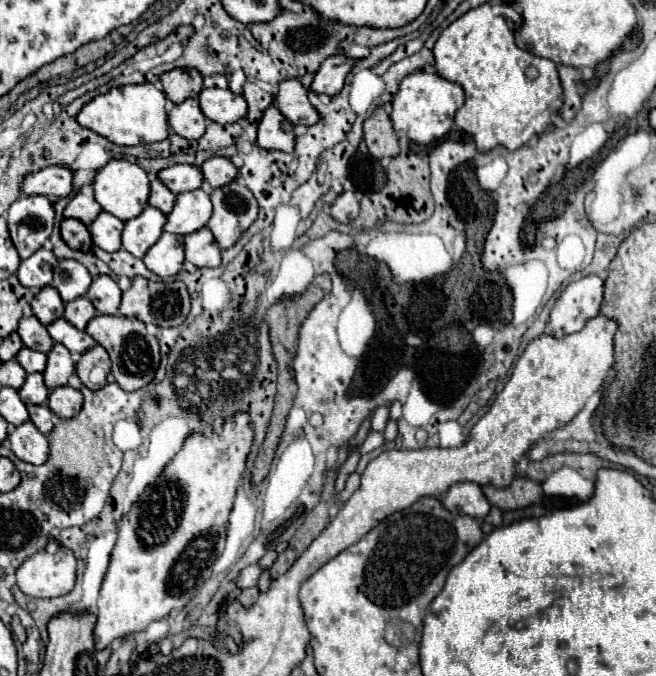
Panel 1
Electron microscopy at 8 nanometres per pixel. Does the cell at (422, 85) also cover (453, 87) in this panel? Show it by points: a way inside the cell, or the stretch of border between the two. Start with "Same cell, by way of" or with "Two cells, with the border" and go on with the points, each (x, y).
Same cell, by way of (437, 88)

